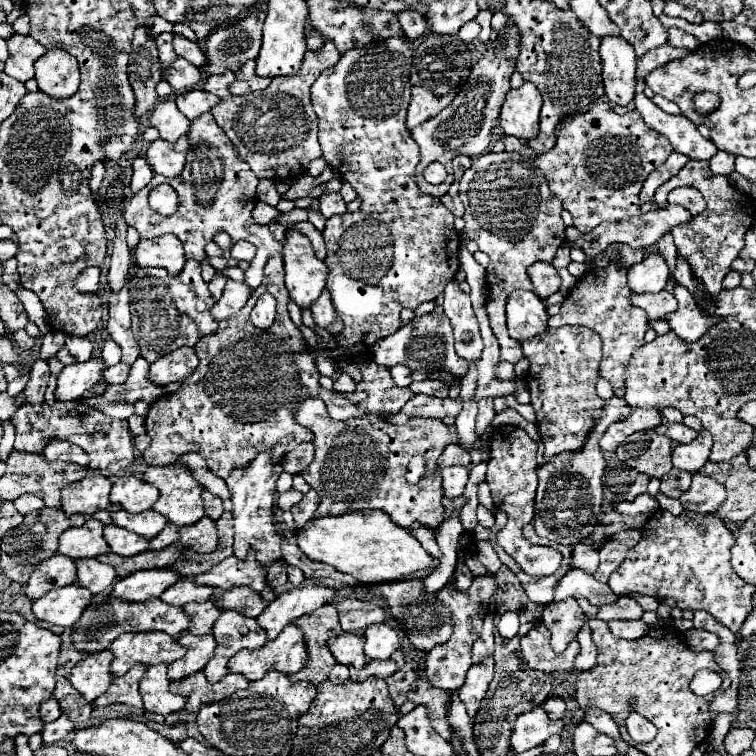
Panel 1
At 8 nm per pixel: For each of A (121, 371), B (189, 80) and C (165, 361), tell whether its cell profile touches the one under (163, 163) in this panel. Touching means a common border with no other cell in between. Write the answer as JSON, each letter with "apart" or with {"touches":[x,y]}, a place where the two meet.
{"A":"apart","B":"apart","C":"apart"}

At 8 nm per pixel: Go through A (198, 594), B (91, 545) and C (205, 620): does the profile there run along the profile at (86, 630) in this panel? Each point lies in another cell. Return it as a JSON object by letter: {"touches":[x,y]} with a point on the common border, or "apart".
{"A":{"touches":[170,603]},"B":"apart","C":{"touches":[188,615]}}

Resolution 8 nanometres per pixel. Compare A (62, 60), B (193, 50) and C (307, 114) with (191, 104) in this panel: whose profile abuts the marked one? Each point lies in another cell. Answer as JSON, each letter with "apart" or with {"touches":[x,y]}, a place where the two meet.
{"A":"apart","B":"apart","C":{"touches":[214,95]}}

